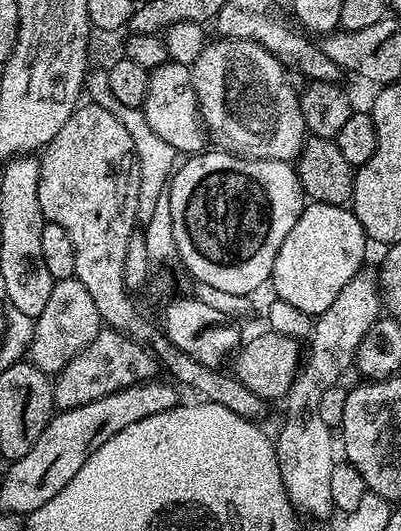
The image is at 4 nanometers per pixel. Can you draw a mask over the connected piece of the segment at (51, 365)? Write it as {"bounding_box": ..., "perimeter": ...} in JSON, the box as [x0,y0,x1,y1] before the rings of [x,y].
{"bounding_box":[30,277,103,375],"perimeter":[[[75,277],[54,282],[52,294],[40,316],[34,319],[34,329],[30,339],[31,364],[42,373],[56,375],[64,366],[76,357],[98,333],[101,332],[103,319],[99,315],[95,300]]]}

